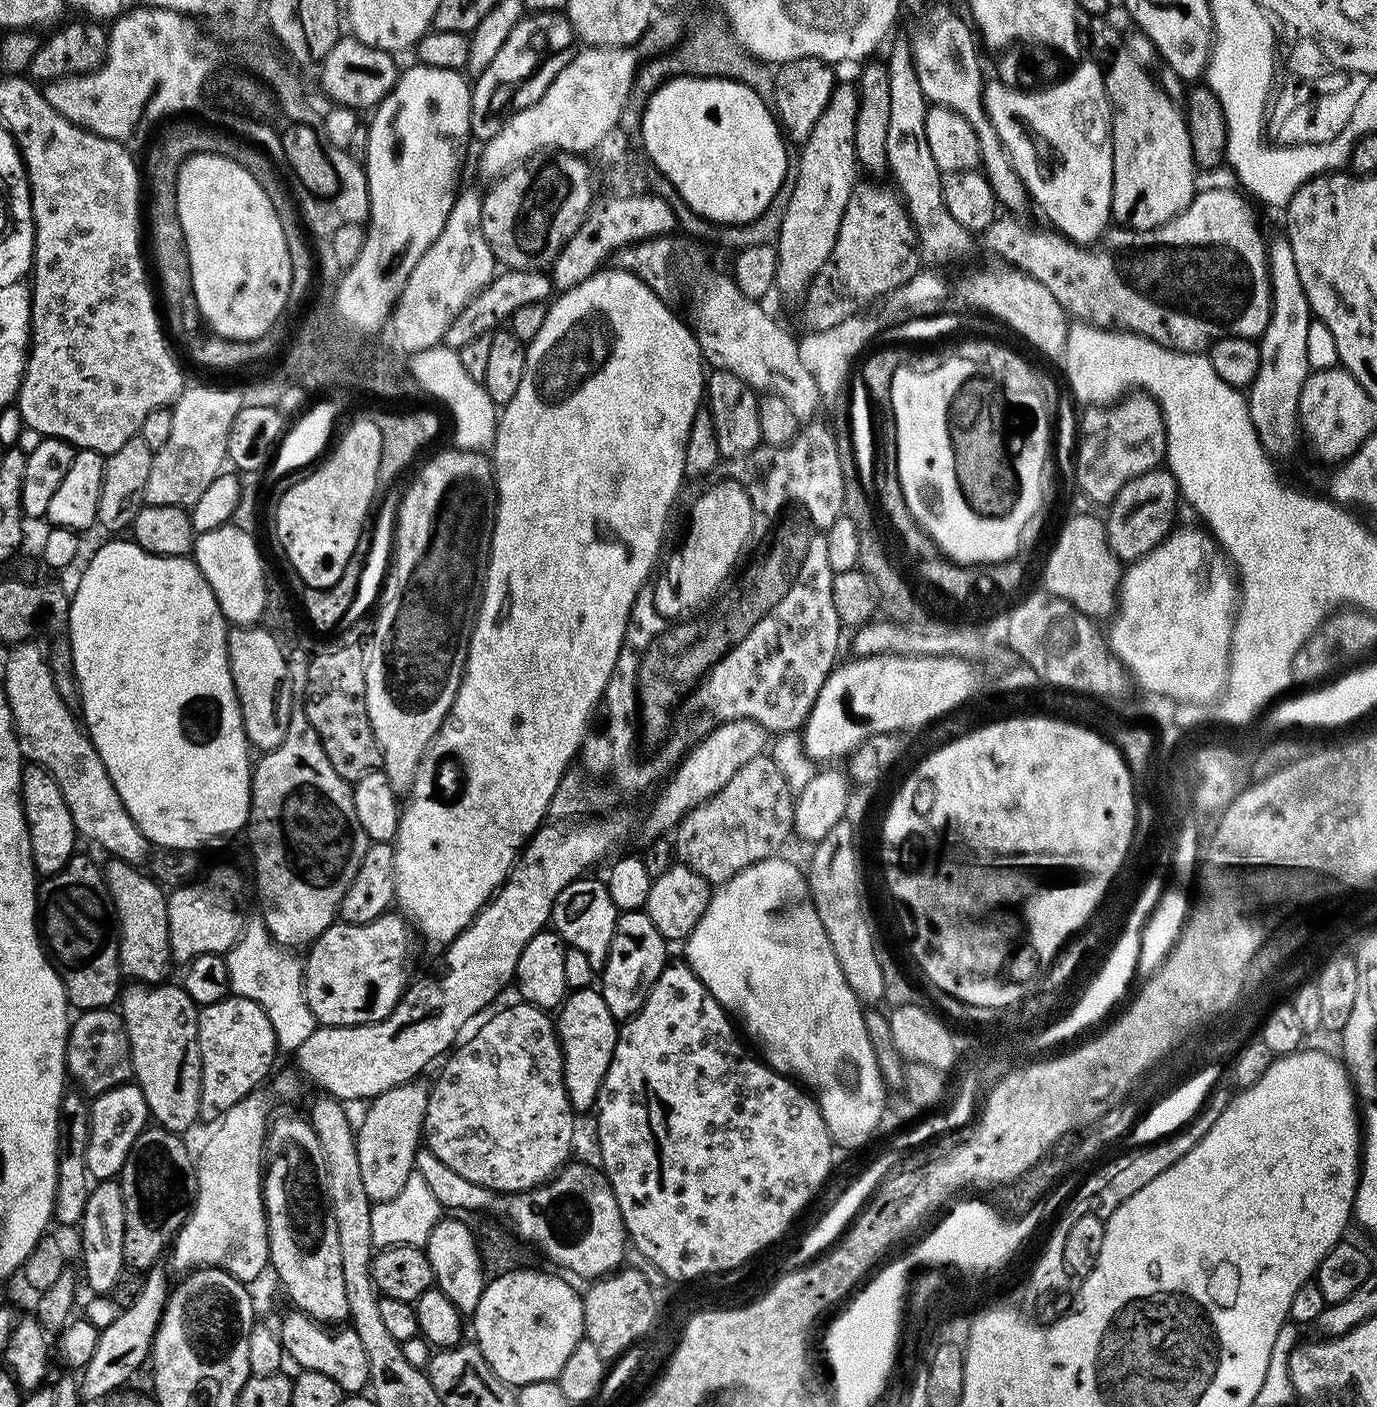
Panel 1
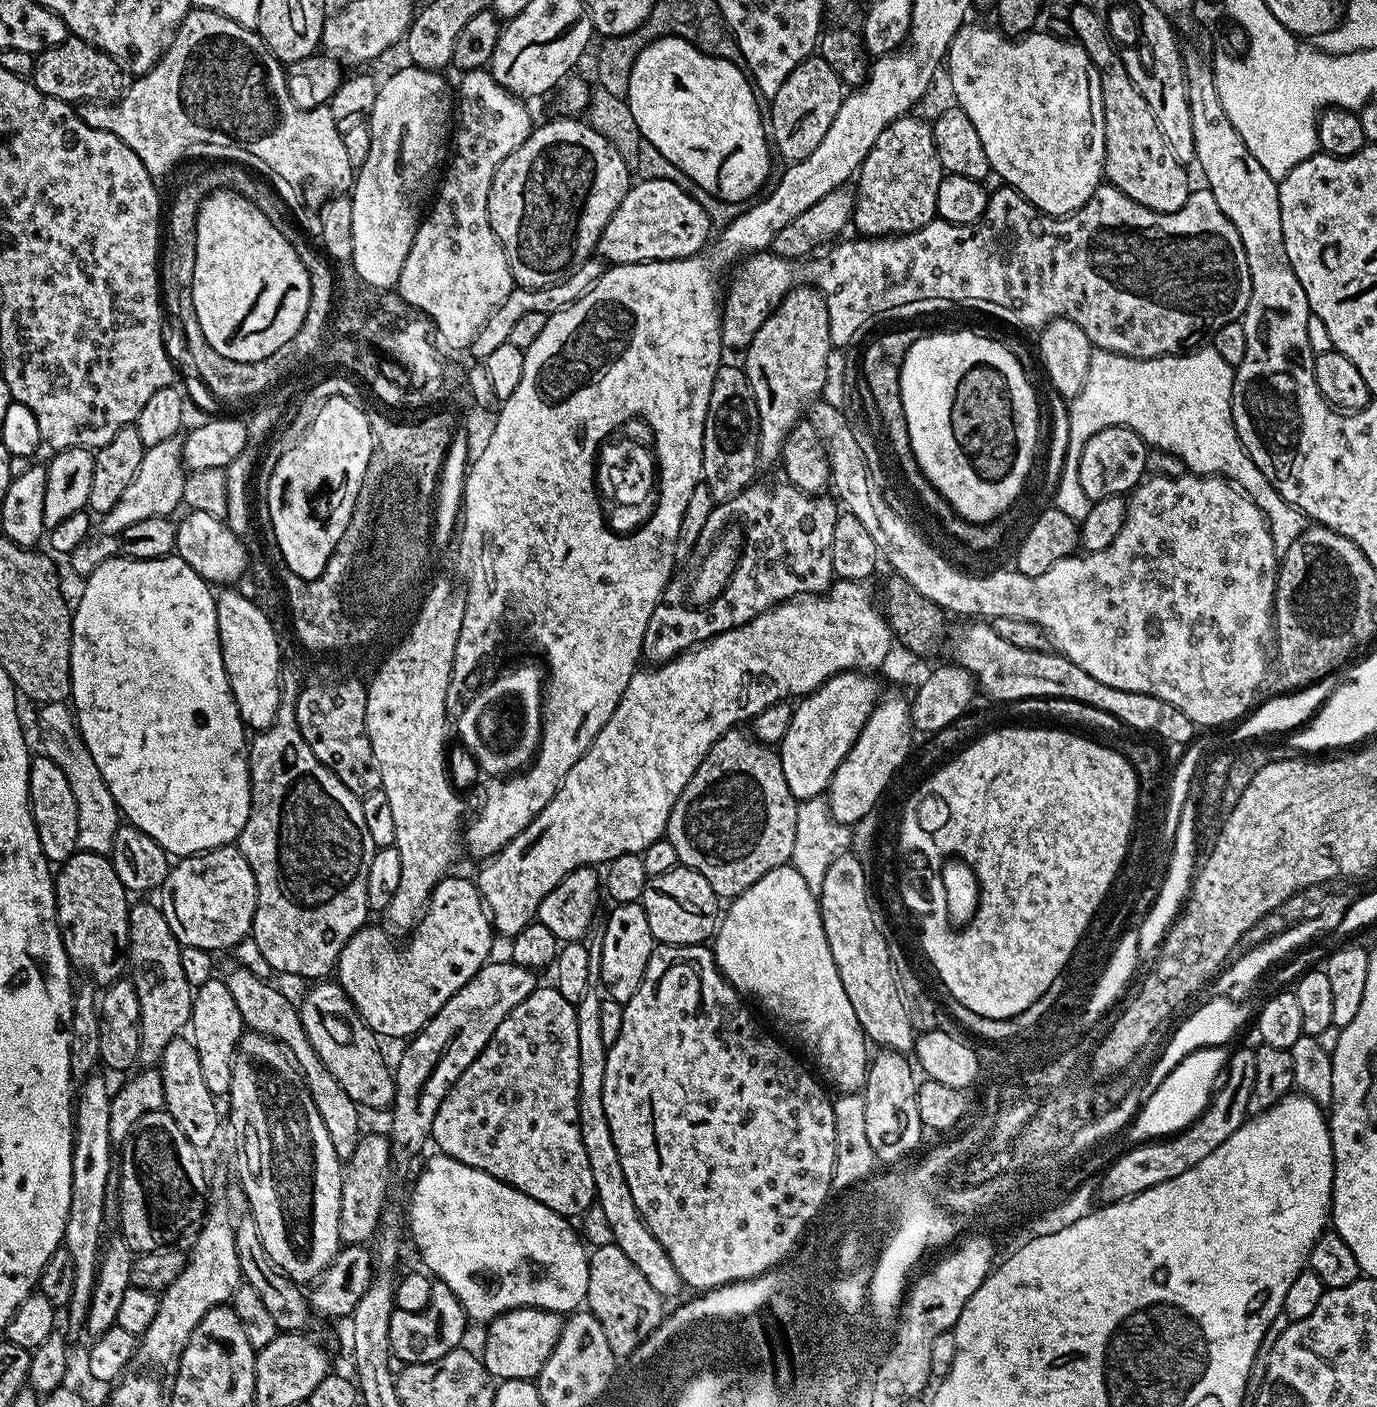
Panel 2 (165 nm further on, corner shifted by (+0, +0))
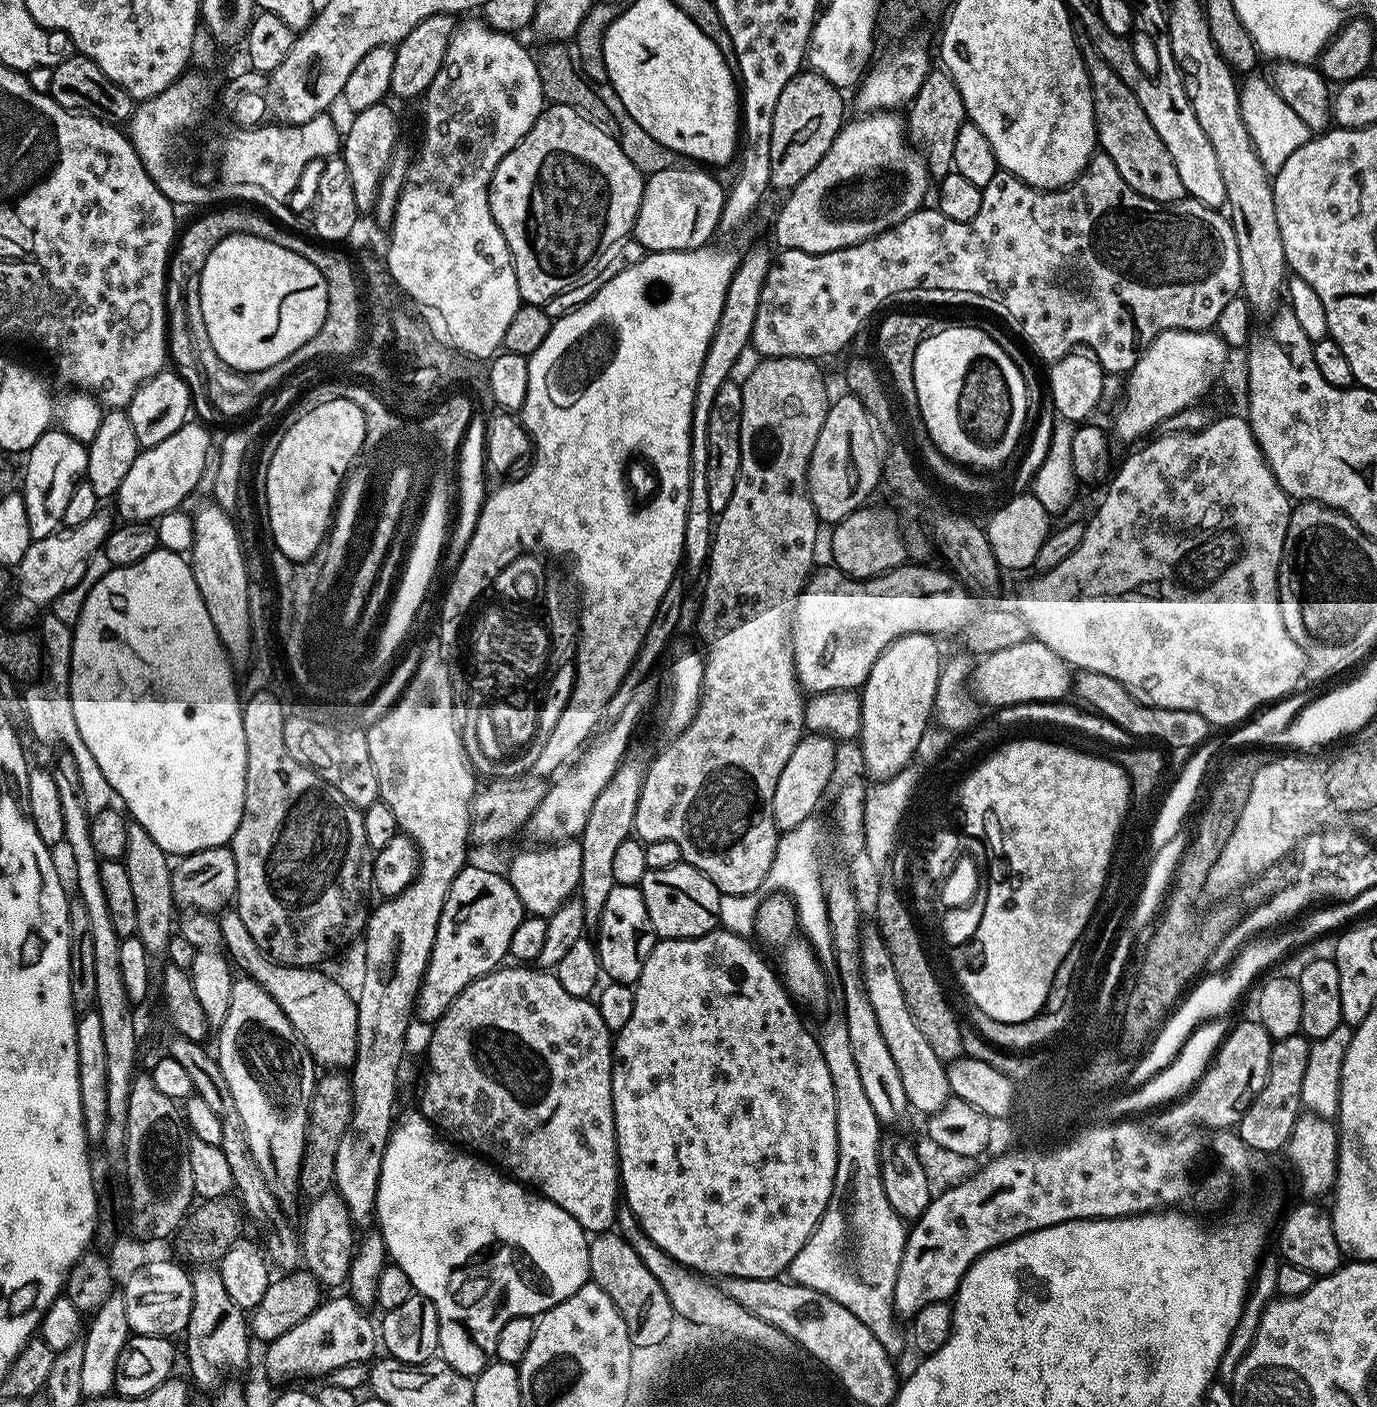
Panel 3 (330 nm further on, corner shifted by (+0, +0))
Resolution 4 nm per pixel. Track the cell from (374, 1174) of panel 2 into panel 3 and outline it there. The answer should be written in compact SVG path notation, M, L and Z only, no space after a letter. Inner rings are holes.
M331 1190L313 1199L304 1212L304 1229L300 1228L300 1254L303 1267L325 1289L336 1288L345 1283L352 1265L352 1253L358 1242L357 1233L352 1233L354 1221L348 1213L346 1202L337 1192Z

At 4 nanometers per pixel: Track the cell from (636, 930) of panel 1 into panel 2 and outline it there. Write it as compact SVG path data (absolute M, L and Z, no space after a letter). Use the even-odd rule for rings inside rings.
M643 903L616 904L613 909L608 916L608 925L604 928L604 936L602 935L602 964L598 980L600 984L604 983L604 988L608 991L605 992L607 999L617 1000L620 1004L625 1005L630 998L634 998L634 990L638 990L638 986L646 974L646 966L650 962L654 941L650 922L646 922Z

